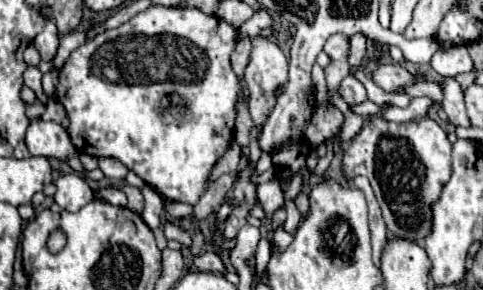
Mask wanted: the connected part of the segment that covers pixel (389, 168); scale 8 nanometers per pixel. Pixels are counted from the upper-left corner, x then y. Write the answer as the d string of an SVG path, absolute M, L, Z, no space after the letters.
M376 115L352 139L350 147L346 147L342 157L342 173L348 183L352 183L356 175L368 177L390 235L414 241L424 247L424 239L432 233L432 203L440 199L444 183L448 183L452 177L452 143L448 141L446 131L434 119L424 119L420 123L392 123Z

